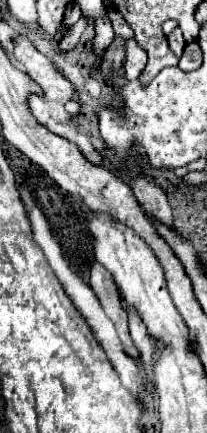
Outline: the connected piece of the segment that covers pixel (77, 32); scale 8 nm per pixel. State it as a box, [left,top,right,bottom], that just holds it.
[59,16,88,52]

